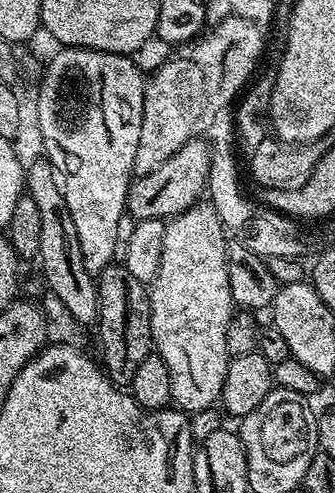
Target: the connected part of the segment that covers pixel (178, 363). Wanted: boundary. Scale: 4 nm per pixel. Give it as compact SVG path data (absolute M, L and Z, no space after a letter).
M199 201L166 222L159 269L149 287L149 308L153 346L156 354L163 357L167 373L171 373L172 402L186 413L214 406L220 400L223 377L227 377L227 365L231 358L227 349L227 325L235 314L235 304L229 288L227 232L212 202Z

